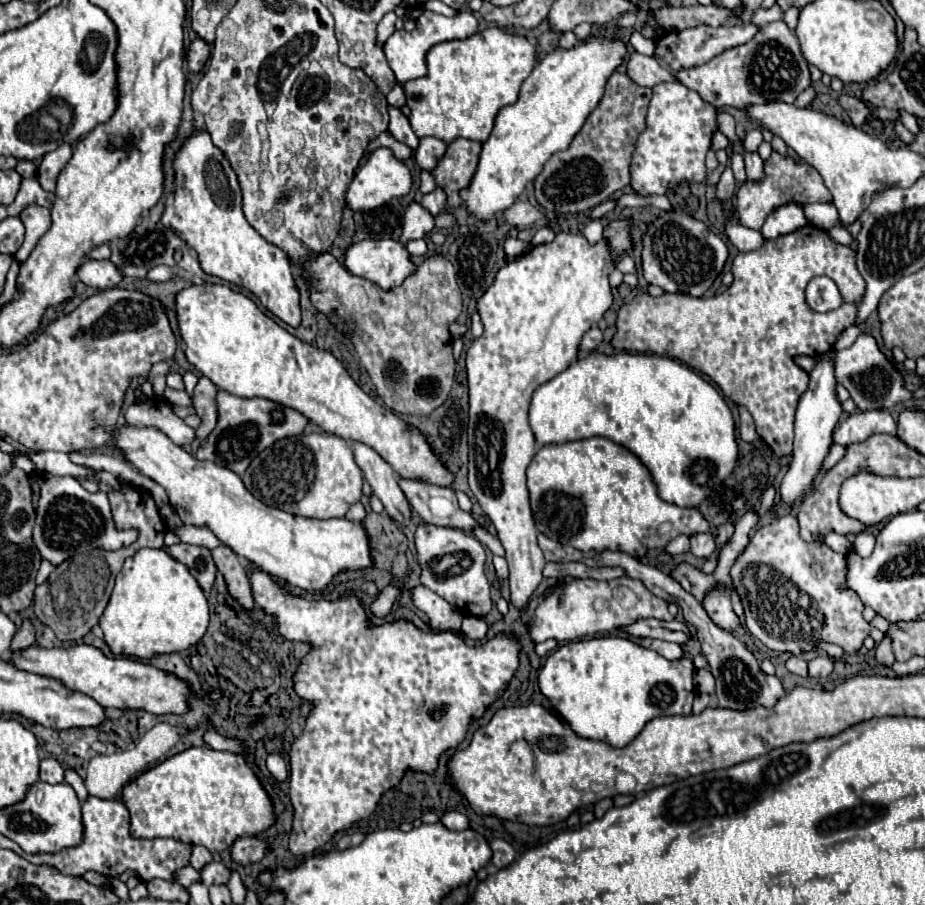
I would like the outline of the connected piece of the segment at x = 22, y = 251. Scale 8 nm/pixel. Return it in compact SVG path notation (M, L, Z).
M28 205L20 213L20 219L26 227L26 237L24 237L24 243L22 243L22 247L18 249L18 253L14 257L22 263L22 261L28 259L28 255L36 247L38 239L50 229L50 209L40 207L40 205Z

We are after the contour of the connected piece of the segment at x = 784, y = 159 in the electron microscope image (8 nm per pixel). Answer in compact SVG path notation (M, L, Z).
M772 151L770 159L764 161L764 179L746 181L738 189L738 193L736 193L736 215L740 219L740 225L750 227L750 229L760 229L770 213L774 213L778 207L782 207L790 201L804 207L808 203L830 203L832 195L826 189L820 173L812 165L808 165L802 159L794 161L790 155L780 155L778 151Z

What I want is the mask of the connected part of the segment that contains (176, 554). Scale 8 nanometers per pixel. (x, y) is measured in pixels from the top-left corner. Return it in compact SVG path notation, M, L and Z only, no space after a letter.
M178 543L178 545L168 547L168 553L170 553L170 557L174 557L176 561L184 563L190 569L192 577L198 581L202 591L208 595L214 585L214 579L216 579L216 567L214 567L210 549Z

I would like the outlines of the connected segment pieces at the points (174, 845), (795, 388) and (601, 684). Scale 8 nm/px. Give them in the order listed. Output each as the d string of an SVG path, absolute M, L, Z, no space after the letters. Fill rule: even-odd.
M88 797L82 803L84 821L84 843L76 849L64 849L56 855L20 855L34 865L56 867L62 875L84 875L86 871L96 871L104 877L118 877L124 871L134 871L142 883L152 879L174 881L176 871L190 865L192 845L178 839L136 839L130 835L130 813L122 801L104 801L98 797Z
M806 225L794 233L764 241L764 245L756 251L738 253L732 265L732 275L734 283L722 295L710 299L696 299L684 293L664 293L660 297L646 293L622 305L616 319L618 333L614 335L612 345L618 351L668 355L708 375L728 399L750 411L758 435L770 445L770 449L776 449L778 457L790 457L794 439L794 411L800 395L808 387L808 373L794 363L794 355L826 353L834 349L838 335L856 321L858 305L866 291L866 281L856 267L856 251L848 245L836 243L824 229L814 225ZM816 275L826 275L836 283L838 291L842 293L842 307L828 313L812 313L806 307L804 289Z
M592 637L570 641L552 651L540 669L538 685L580 737L624 747L650 719L692 713L692 675L694 663L688 657L668 661L626 637Z

